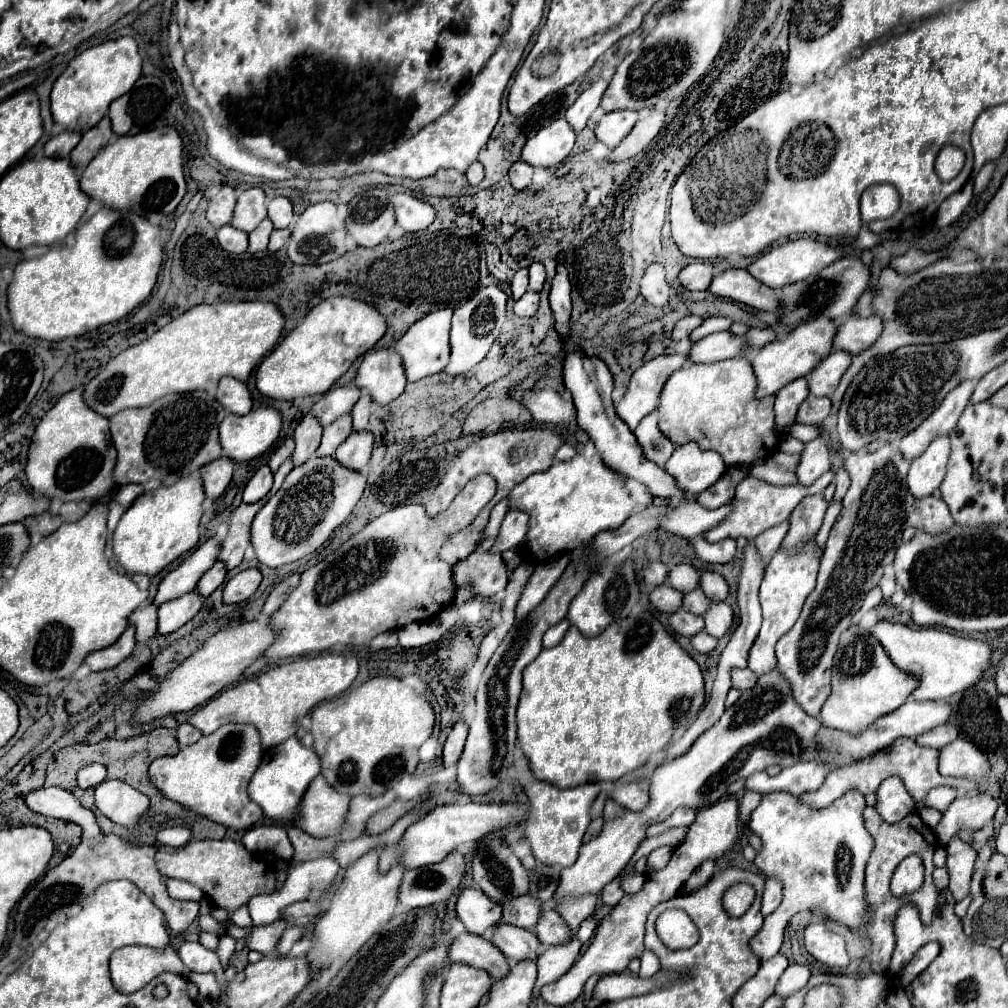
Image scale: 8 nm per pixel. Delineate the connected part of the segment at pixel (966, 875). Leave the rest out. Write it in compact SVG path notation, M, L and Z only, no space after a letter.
M952 839L946 845L948 851L948 873L950 873L950 893L956 901L962 901L968 895L970 877L976 863L976 849L970 843L964 843L960 839Z

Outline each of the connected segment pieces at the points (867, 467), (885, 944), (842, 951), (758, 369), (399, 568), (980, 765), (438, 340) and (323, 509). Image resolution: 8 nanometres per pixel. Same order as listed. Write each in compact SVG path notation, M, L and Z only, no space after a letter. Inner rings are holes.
M884 445L878 451L854 451L846 457L844 467L850 473L852 483L826 541L818 585L808 595L794 627L776 643L778 669L790 681L796 703L810 717L818 717L828 699L830 667L838 637L850 625L852 613L860 609L866 591L880 581L882 569L894 559L902 531L906 527L916 527L918 531L936 535L954 525L950 509L942 497L930 495L916 499L908 493L908 487L904 485L908 461L892 445Z
M866 807L864 809L864 825L868 829L868 833L872 835L874 839L874 851L868 859L868 865L866 865L866 921L864 921L864 933L870 937L872 941L872 953L870 953L870 967L874 973L884 973L888 975L888 969L890 969L890 957L892 957L892 951L894 951L894 945L896 945L896 939L894 939L894 929L892 929L892 921L894 921L894 915L898 911L900 905L904 903L916 903L918 909L920 909L920 917L922 917L922 923L924 925L930 925L932 921L932 911L936 907L936 887L932 883L932 871L934 871L934 863L932 863L932 855L934 855L934 847L936 847L936 835L930 827L926 827L922 821L920 821L920 815L918 813L910 813L908 817L904 817L902 821L890 825L886 823L876 807ZM910 853L916 853L920 855L925 867L924 873L924 885L922 885L922 895L904 895L904 897L896 897L892 895L890 891L890 879L892 879L892 873L896 869L896 865Z
M810 923L804 931L804 941L806 951L828 967L846 967L850 963L844 937L828 931L824 923Z
M812 317L812 321L800 323L784 339L764 345L764 349L760 349L752 359L754 375L758 379L756 397L774 395L790 381L808 375L832 351L832 337L836 335L836 329L838 327L830 317Z
M490 475L474 477L452 501L452 505L436 515L428 517L422 505L400 505L374 521L370 521L360 533L352 535L340 549L330 553L324 561L302 573L300 585L290 593L288 601L274 613L272 627L280 633L278 639L266 649L266 657L284 659L308 653L320 653L334 645L366 645L370 639L384 631L394 631L416 621L432 621L442 607L450 605L456 595L452 581L452 565L438 559L438 553L452 533L468 527L480 509L494 497L496 481Z
M956 739L940 749L940 773L950 777L980 779L988 775L990 763L970 741Z
M438 309L428 313L426 317L422 317L420 321L416 321L402 339L396 341L396 349L402 355L402 365L406 369L406 377L408 381L418 381L426 375L434 375L438 371L442 371L448 361L450 361L450 317L452 317L452 309Z
M310 457L306 463L294 467L286 475L280 491L276 495L272 495L268 499L268 503L260 509L260 513L254 517L252 545L256 549L258 561L266 567L282 567L286 563L298 561L298 559L314 553L330 537L330 533L348 519L348 515L360 501L364 487L366 487L366 475L356 473L354 469L344 469L336 461L336 457Z

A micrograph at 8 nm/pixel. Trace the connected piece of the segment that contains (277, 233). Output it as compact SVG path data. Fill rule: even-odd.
M274 229L272 235L270 235L270 245L268 245L268 251L278 251L284 247L284 243L288 241L290 237L290 229Z

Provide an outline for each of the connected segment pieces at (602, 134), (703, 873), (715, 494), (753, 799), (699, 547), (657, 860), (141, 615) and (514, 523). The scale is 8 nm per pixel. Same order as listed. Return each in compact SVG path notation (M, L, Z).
M624 109L624 111L606 113L602 117L602 121L598 123L598 127L596 127L596 137L600 141L604 141L610 149L614 149L632 131L636 121L638 121L638 113L636 111Z
M706 861L700 865L700 869L696 869L696 873L692 873L692 877L686 881L684 889L686 891L696 891L698 887L702 887L714 873L714 861Z
M732 467L726 471L724 477L720 477L712 487L708 487L704 493L698 495L698 503L702 507L722 507L734 497L734 489L742 477L746 477L746 467Z
M746 791L744 797L742 797L742 803L740 803L740 821L742 823L748 823L750 819L750 813L758 807L760 803L760 793L754 793L754 791Z
M702 535L694 541L696 555L706 563L730 563L736 557L736 541L724 539L718 543L708 543Z
M672 847L654 849L654 851L648 855L648 871L652 871L652 869L662 869L662 867L668 863L670 853L672 853Z
M150 603L132 613L130 621L136 625L136 641L146 641L156 635L156 631L158 631L156 611L158 611L158 607L154 603Z
M510 509L500 527L498 541L490 549L490 553L504 553L506 549L520 545L524 541L526 533L528 533L528 515L520 509Z

